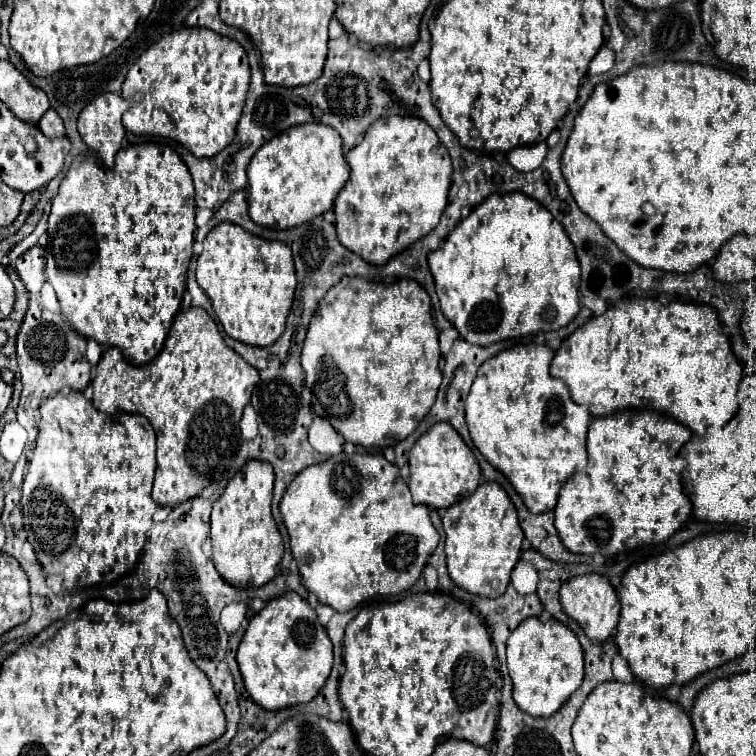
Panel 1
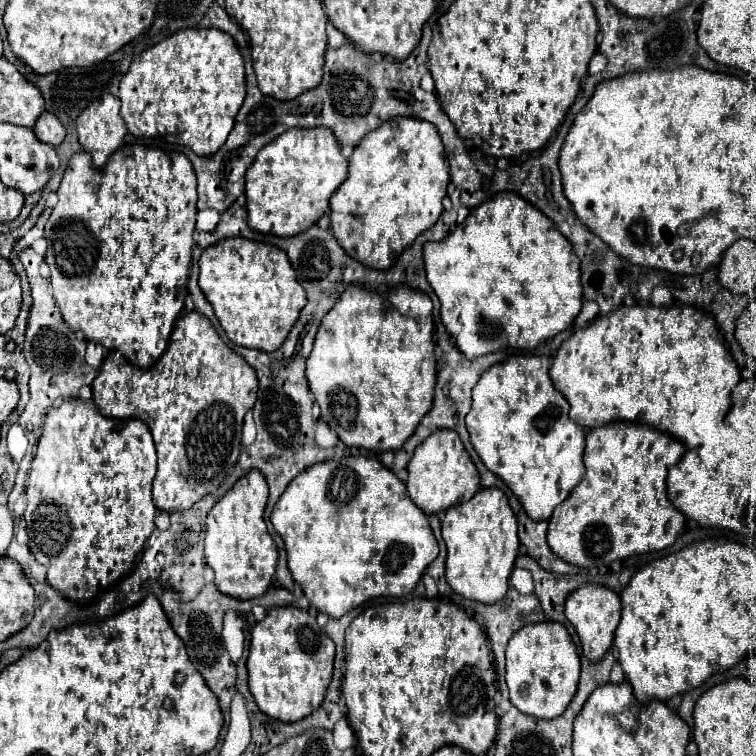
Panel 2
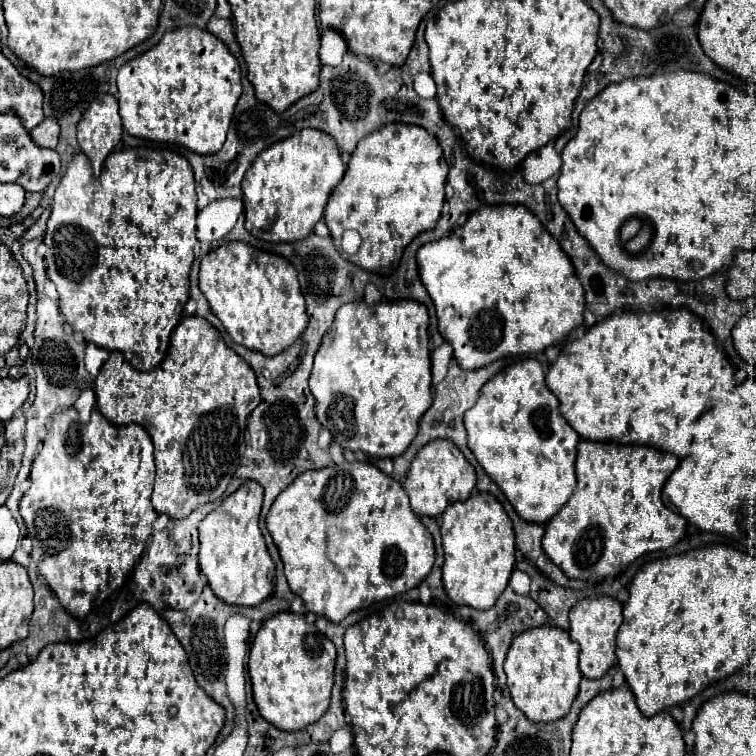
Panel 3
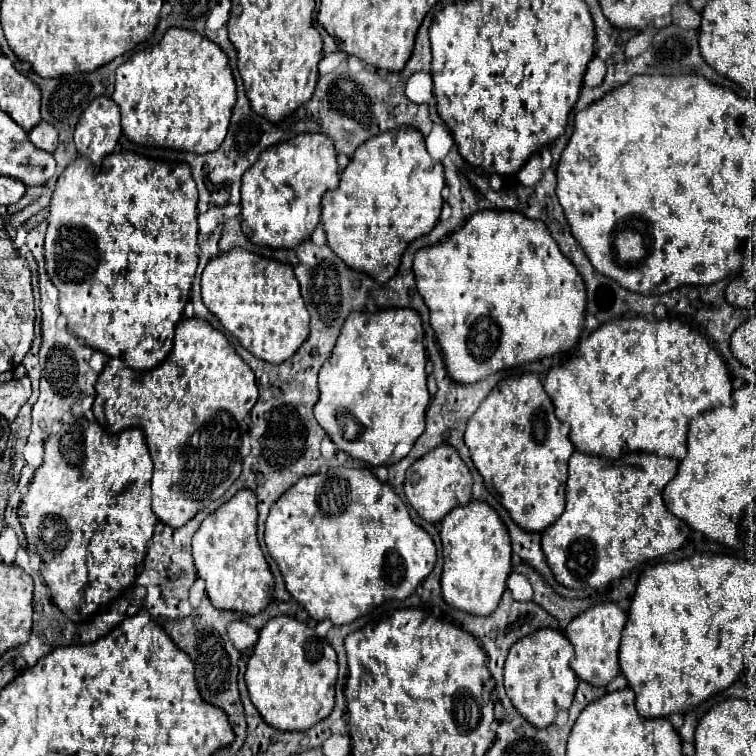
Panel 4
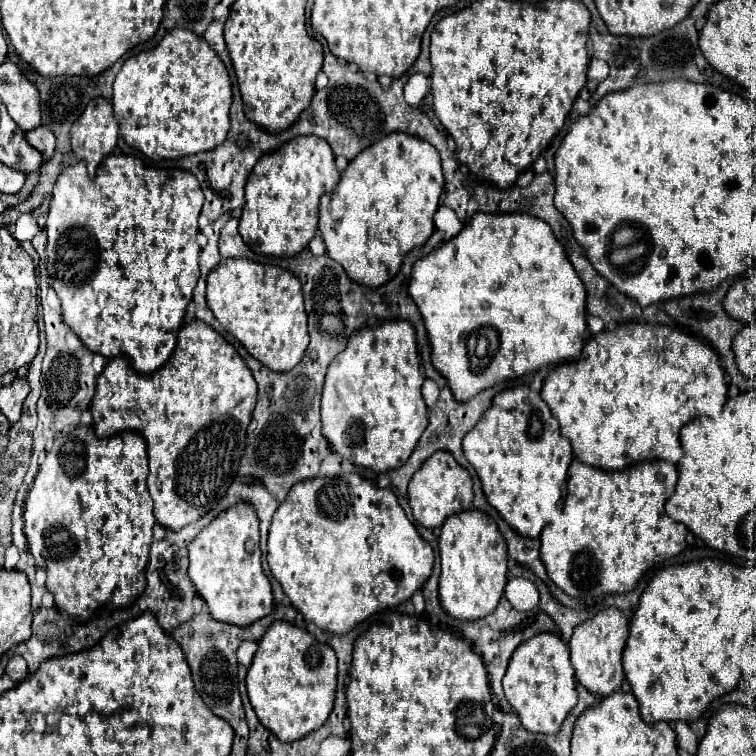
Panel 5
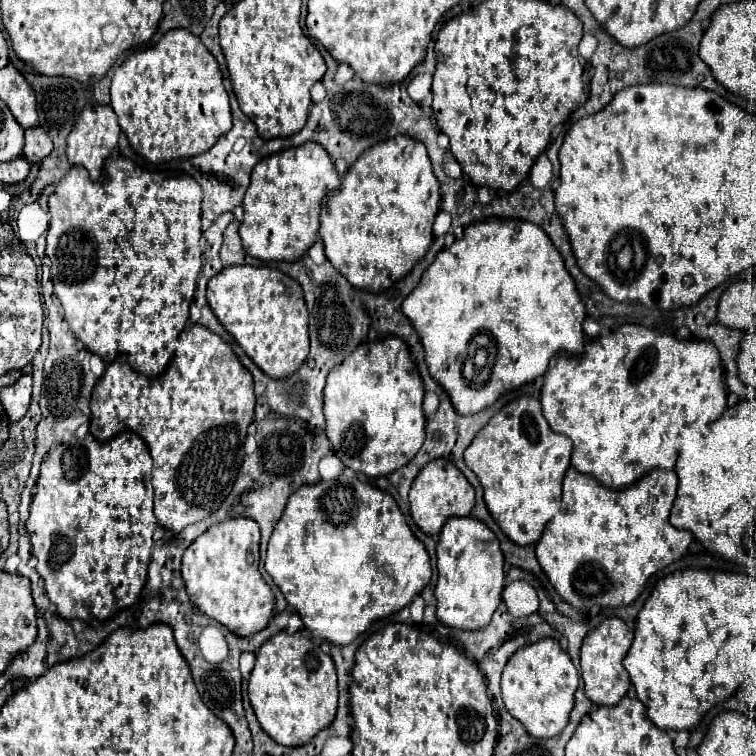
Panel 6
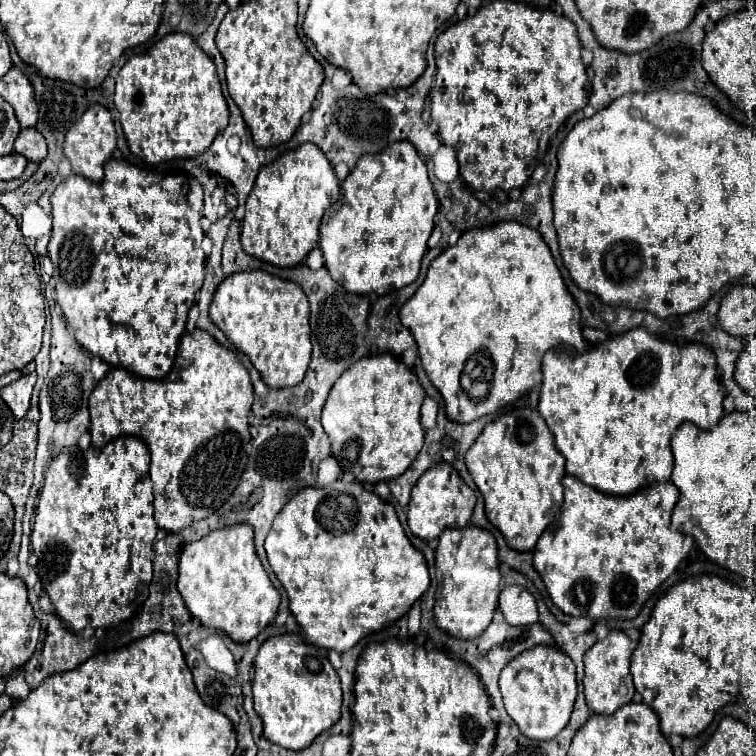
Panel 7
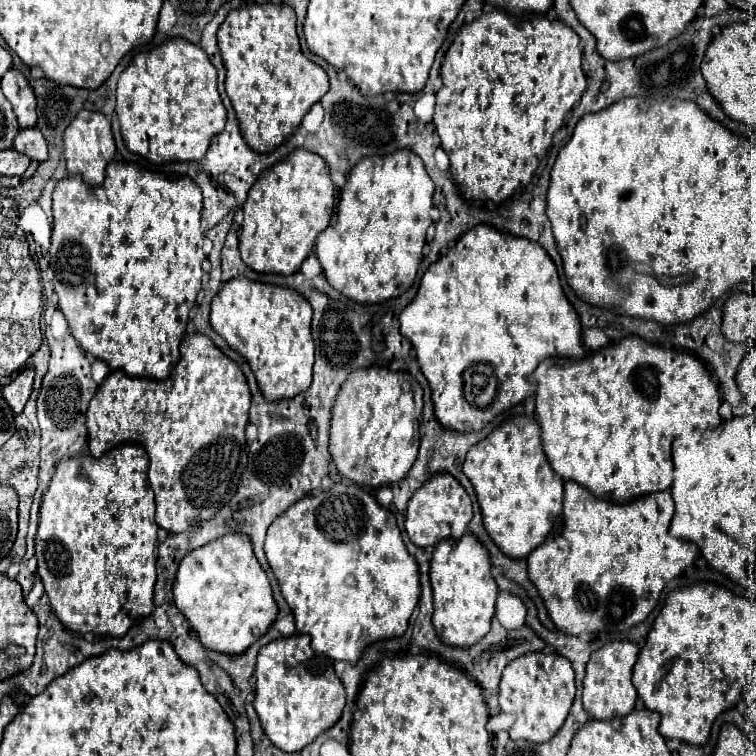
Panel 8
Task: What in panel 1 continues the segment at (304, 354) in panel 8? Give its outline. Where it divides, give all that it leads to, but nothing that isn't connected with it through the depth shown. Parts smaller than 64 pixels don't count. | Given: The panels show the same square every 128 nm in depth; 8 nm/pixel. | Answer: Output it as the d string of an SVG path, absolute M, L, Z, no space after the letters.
M228 222L212 228L202 246L204 250L198 256L196 280L212 300L224 332L250 346L274 344L286 328L298 284L290 248L282 242L252 236L244 228Z

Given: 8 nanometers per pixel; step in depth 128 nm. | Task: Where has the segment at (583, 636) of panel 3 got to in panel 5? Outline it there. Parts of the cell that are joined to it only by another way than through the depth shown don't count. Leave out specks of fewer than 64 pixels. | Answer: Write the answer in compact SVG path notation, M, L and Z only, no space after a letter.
M606 608L600 614L596 614L592 620L580 624L568 646L572 656L572 666L576 672L578 682L588 688L594 696L606 698L612 692L618 692L624 682L624 670L622 670L622 650L626 646L628 638L628 620L618 608Z

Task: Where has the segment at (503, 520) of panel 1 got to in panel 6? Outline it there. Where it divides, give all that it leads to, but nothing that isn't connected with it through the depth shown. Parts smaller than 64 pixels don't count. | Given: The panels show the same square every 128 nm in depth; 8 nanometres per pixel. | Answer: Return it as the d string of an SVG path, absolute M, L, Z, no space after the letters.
M448 518L436 544L438 584L436 616L444 626L460 630L484 628L502 600L504 590L504 556L494 532L476 518Z

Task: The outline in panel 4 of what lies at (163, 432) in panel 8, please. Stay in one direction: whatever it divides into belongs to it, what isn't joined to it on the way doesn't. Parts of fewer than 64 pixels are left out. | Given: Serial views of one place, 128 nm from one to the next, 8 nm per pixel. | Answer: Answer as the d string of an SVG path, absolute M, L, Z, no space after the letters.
M182 318L176 324L174 348L170 356L156 368L134 372L120 358L110 358L96 382L96 396L92 412L96 422L110 430L124 430L128 426L140 428L146 436L150 456L154 462L152 474L152 510L160 522L180 528L210 502L218 500L242 472L242 440L248 432L246 416L258 400L254 372L236 354L222 332L200 318Z

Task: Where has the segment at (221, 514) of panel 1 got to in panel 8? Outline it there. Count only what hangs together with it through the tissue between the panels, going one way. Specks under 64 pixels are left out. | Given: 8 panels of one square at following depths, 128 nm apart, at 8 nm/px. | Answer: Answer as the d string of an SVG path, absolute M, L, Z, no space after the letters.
M244 534L220 536L186 554L178 566L172 590L174 604L198 634L198 640L214 652L240 654L248 650L268 632L278 614L270 580L252 552L250 538Z

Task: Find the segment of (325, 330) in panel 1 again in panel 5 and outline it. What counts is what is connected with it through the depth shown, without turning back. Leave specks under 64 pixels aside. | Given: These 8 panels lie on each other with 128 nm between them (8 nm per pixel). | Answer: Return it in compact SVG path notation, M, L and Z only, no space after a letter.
M388 320L376 328L362 328L350 336L344 352L328 366L322 392L322 432L330 448L352 460L356 466L376 474L400 468L414 452L422 432L428 426L428 408L422 400L420 358L416 352L416 332L410 322Z

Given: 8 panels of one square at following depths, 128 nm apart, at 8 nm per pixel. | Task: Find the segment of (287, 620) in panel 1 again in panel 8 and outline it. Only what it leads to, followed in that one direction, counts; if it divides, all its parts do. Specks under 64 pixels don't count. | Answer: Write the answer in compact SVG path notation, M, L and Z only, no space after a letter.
M294 634L266 644L258 652L254 670L254 708L266 736L284 752L292 754L308 746L320 732L332 728L340 718L346 692L334 674L334 660L310 648L308 634Z

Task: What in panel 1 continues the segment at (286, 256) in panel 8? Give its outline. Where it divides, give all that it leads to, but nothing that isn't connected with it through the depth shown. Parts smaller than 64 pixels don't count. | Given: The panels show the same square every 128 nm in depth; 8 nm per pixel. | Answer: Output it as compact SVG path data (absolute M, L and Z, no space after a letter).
M312 122L312 124L300 124L284 130L282 134L274 136L256 152L256 156L248 164L248 214L252 222L276 230L288 230L296 228L316 216L322 216L328 212L334 204L336 194L340 188L348 182L350 168L342 152L342 140L340 134L326 124Z

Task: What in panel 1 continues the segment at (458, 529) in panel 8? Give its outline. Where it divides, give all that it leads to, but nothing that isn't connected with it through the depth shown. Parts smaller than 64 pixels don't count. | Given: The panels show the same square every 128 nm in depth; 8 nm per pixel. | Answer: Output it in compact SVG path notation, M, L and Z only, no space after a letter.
M434 424L430 432L420 436L420 440L410 450L410 492L414 504L424 504L428 508L448 508L462 498L470 496L480 484L480 468L472 450L464 444L460 434L446 424Z

